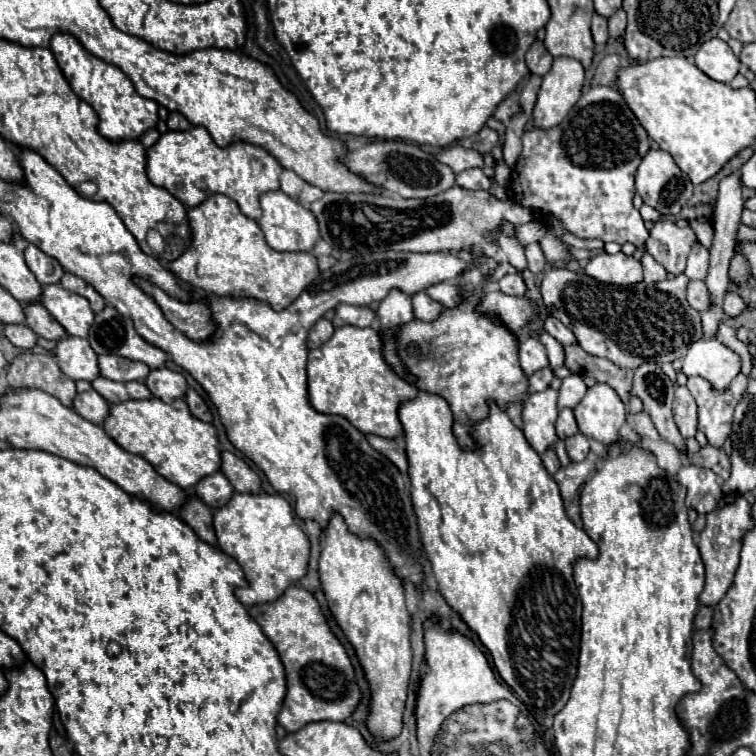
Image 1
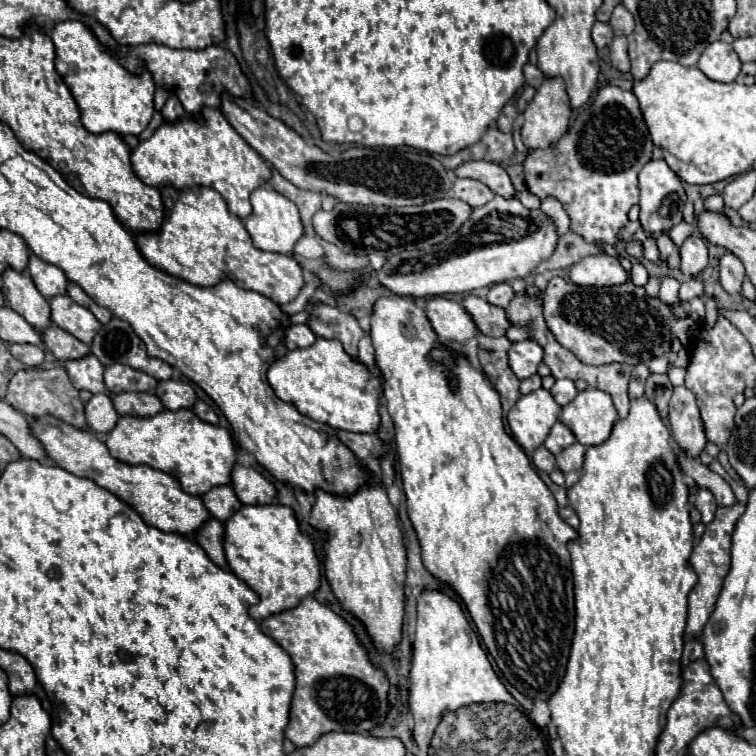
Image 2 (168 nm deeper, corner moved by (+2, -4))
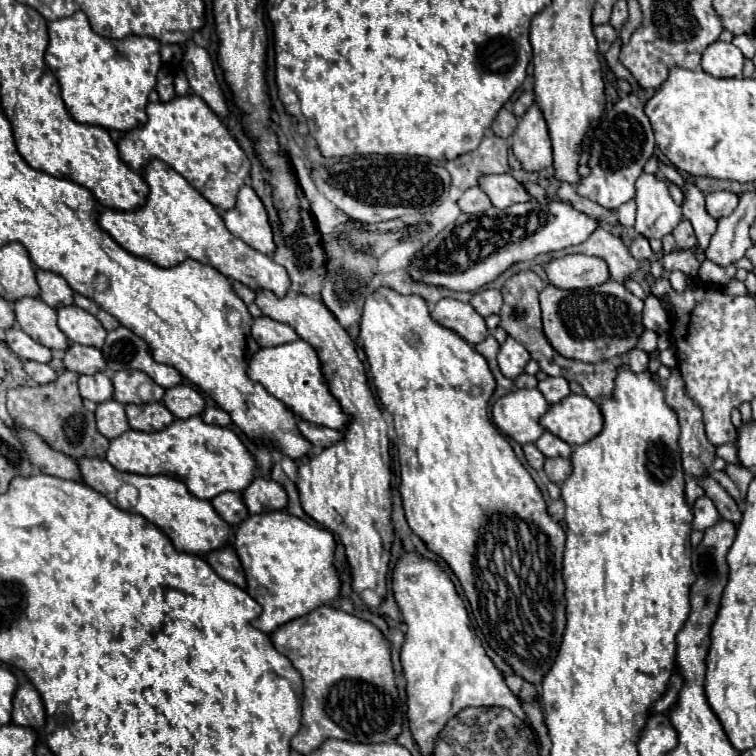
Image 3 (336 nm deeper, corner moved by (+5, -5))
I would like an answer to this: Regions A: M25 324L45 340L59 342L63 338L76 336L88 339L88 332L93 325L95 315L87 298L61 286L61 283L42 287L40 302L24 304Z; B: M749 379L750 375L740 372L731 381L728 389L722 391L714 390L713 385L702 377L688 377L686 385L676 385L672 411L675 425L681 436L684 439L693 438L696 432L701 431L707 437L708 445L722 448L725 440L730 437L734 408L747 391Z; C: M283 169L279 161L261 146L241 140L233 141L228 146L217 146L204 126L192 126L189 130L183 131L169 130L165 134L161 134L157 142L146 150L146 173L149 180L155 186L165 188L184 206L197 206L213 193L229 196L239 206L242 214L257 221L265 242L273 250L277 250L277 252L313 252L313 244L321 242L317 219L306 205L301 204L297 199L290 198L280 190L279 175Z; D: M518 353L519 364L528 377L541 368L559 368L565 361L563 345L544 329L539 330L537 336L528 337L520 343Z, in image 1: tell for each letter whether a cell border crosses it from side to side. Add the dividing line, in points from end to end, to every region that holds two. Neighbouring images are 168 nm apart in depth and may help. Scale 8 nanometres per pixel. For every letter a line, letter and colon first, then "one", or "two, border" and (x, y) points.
A: two, border (39, 303), (54, 319), (67, 335)
B: two, border (686, 385), (697, 406), (698, 430)
C: two, border (279, 190), (265, 191), (258, 198), (261, 210), (258, 220)
D: two, border (535, 337), (544, 347), (550, 366)

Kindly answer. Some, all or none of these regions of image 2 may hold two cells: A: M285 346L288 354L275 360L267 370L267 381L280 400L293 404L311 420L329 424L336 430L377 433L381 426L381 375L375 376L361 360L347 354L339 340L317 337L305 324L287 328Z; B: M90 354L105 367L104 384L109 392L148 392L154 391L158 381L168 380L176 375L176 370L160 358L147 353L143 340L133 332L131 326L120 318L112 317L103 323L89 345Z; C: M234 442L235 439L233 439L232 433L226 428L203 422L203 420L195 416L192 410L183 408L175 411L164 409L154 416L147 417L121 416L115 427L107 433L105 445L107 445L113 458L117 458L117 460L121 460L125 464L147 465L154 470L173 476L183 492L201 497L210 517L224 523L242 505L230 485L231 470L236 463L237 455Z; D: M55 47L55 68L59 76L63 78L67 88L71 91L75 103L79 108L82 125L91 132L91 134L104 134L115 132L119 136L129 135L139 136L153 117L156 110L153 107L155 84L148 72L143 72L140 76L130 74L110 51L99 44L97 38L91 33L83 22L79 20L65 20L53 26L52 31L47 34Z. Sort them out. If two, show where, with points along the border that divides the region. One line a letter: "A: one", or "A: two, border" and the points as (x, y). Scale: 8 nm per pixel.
A: two, border (318, 337), (306, 347), (298, 347), (288, 351)
B: two, border (105, 367), (111, 363), (124, 363), (149, 373), (157, 381)
C: two, border (229, 485), (214, 485), (201, 496)
D: one

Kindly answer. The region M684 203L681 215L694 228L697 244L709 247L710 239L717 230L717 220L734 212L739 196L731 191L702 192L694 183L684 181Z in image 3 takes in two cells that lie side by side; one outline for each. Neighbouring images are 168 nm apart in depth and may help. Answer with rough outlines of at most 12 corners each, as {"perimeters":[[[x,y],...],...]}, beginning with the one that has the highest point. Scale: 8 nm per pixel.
{"perimeters":[[[684,181],[681,215],[706,249],[717,220],[706,211],[705,194]],[[705,192],[706,211],[715,220],[731,215],[739,196]]]}

